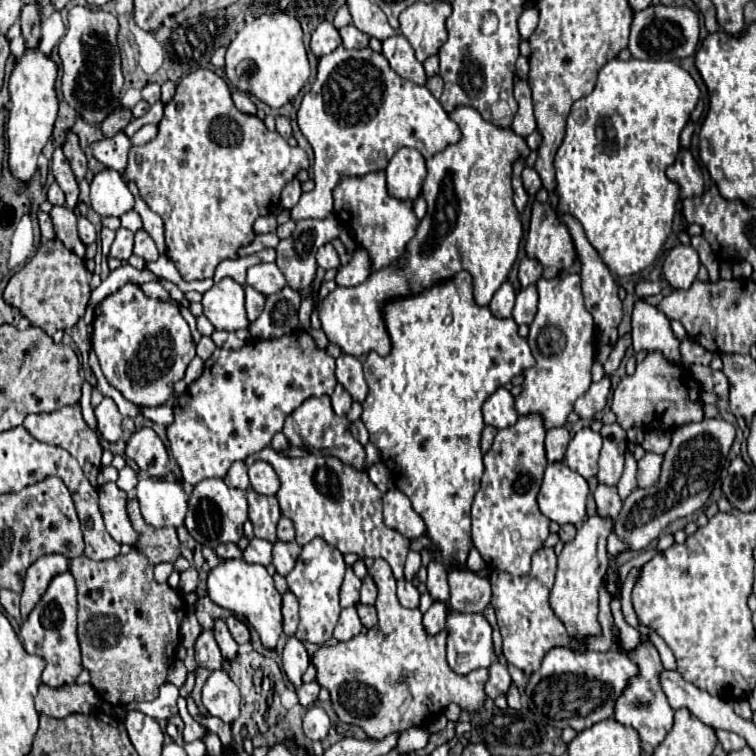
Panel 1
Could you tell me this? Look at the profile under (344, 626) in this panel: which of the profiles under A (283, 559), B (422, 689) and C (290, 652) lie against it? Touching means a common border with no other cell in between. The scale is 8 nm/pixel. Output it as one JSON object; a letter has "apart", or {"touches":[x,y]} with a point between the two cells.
{"A":"apart","B":{"touches":[348,639]},"C":"apart"}

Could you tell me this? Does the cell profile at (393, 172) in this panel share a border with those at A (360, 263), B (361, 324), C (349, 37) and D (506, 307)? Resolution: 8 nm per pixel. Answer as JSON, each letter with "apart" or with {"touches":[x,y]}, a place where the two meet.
{"A":"apart","B":{"touches":[426,176]},"C":"apart","D":"apart"}

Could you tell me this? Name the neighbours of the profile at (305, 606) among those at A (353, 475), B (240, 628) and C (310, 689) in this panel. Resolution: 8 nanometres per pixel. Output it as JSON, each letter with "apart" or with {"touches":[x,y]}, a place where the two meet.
{"A":{"touches":[326,542]},"B":"apart","C":"apart"}

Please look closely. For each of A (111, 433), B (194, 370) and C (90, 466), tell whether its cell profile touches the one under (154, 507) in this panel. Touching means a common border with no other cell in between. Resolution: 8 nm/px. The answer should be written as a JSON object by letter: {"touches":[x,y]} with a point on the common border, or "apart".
{"A":"apart","B":"apart","C":"apart"}

